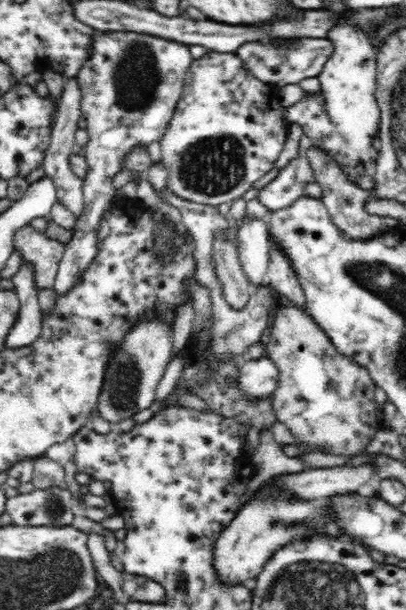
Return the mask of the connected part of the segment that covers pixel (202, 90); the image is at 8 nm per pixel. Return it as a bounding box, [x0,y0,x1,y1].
[159,51,290,208]

